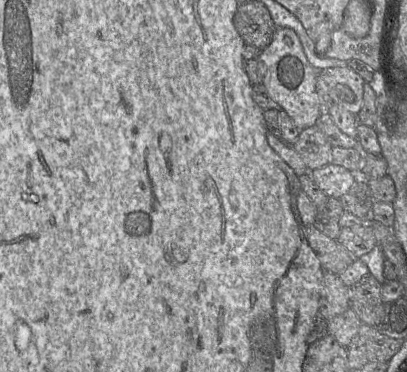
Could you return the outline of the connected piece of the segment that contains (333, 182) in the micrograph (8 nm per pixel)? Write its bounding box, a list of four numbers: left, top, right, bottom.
[309,163,357,198]

